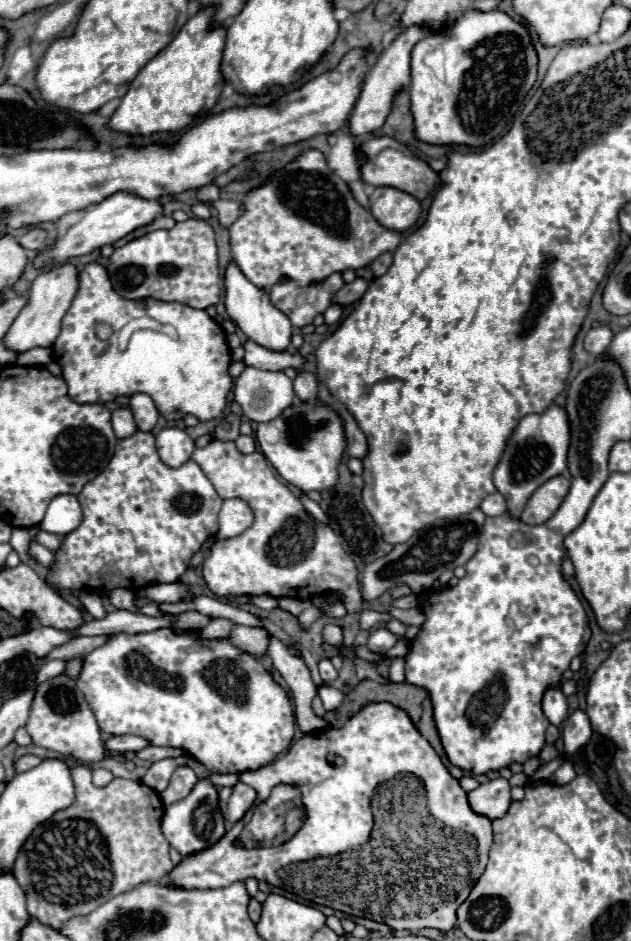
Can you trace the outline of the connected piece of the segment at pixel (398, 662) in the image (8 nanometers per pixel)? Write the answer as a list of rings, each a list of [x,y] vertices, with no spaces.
[[[394,659],[390,663],[390,675],[388,675],[392,681],[396,683],[402,683],[404,681],[404,661],[402,659]]]

